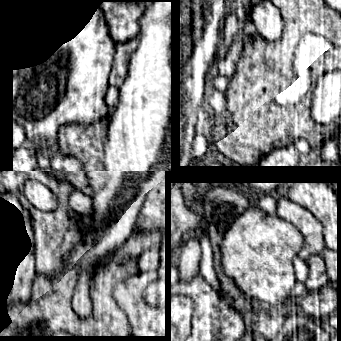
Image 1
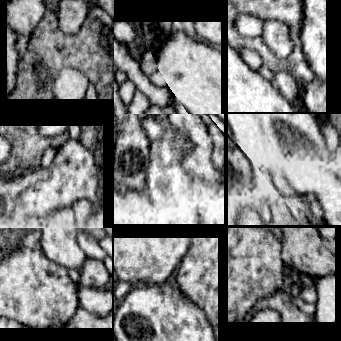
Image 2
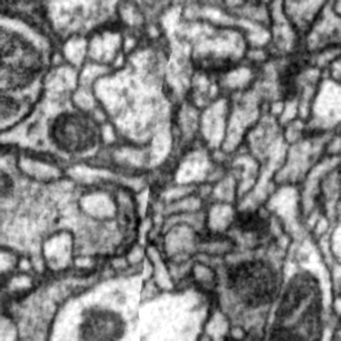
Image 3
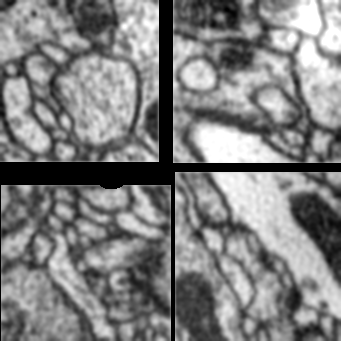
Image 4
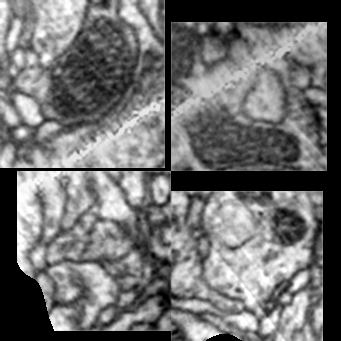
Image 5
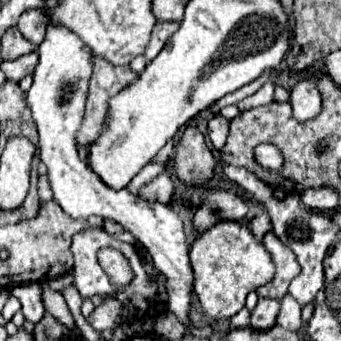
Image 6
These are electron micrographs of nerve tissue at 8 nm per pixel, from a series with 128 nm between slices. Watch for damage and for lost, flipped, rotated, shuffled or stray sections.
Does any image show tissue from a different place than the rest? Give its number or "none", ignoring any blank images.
5

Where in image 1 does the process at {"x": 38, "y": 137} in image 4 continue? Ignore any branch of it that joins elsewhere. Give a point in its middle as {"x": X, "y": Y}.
{"x": 318, "y": 198}

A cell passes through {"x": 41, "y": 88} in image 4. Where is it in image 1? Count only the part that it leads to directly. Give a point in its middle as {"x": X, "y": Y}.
{"x": 308, "y": 226}

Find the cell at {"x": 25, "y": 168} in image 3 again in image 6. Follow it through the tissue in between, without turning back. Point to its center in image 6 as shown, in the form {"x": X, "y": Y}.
{"x": 324, "y": 199}

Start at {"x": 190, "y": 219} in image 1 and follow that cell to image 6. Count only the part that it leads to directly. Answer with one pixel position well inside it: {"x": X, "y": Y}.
{"x": 161, "y": 191}

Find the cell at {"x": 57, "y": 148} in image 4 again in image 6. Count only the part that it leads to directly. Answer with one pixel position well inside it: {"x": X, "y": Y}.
{"x": 289, "y": 314}

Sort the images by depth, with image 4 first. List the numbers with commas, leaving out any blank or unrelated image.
4, 2, 1, 6, 3

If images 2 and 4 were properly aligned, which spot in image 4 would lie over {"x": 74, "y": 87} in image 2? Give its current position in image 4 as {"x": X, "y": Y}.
{"x": 33, "y": 331}

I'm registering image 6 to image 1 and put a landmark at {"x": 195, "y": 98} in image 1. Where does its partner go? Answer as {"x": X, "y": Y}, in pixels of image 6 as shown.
{"x": 199, "y": 109}

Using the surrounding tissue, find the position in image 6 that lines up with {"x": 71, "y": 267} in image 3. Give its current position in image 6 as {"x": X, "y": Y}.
{"x": 300, "y": 96}

